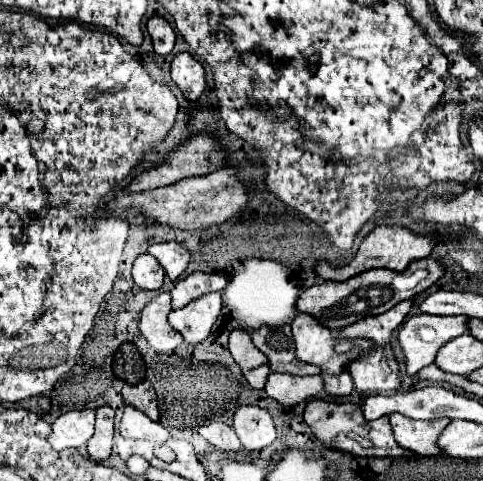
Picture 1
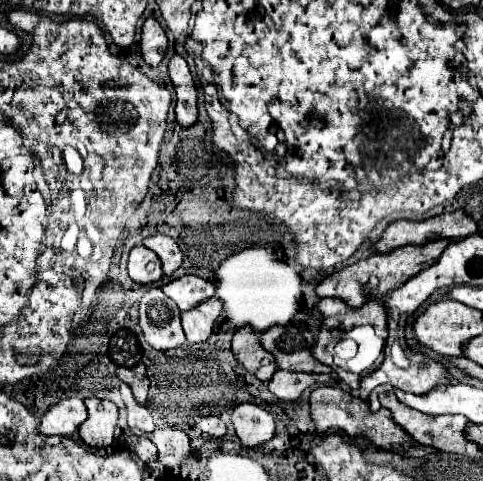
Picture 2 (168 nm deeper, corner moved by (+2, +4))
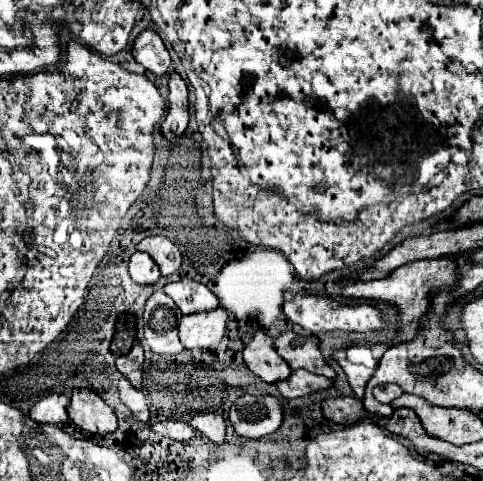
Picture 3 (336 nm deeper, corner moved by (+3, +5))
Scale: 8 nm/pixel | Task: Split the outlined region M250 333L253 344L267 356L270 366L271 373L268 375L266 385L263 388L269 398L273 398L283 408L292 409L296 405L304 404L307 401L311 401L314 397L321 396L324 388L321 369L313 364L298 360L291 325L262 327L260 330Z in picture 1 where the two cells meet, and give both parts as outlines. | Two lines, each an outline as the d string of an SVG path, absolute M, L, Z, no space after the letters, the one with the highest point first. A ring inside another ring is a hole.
M291 325L262 327L250 333L253 344L267 356L271 372L294 376L321 375L320 367L298 360Z
M271 372L263 388L269 398L273 398L283 408L294 406L320 397L324 388L321 375L294 376L286 373Z

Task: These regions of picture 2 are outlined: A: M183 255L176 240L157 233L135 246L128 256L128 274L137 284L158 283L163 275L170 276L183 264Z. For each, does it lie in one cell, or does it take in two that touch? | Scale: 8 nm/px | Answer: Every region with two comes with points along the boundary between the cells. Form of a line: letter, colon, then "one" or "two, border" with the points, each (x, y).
A: two, border (143, 245), (157, 255), (164, 274)

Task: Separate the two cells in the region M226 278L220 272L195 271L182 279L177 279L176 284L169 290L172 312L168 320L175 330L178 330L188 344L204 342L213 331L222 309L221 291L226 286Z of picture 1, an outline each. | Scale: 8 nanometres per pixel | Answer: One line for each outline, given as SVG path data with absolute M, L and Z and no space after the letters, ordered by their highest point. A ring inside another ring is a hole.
M195 271L182 279L177 279L176 284L169 290L172 310L184 308L211 292L221 292L226 286L226 278L220 272Z
M221 292L204 294L184 308L172 310L168 320L188 344L204 342L213 331L213 326L222 309Z

